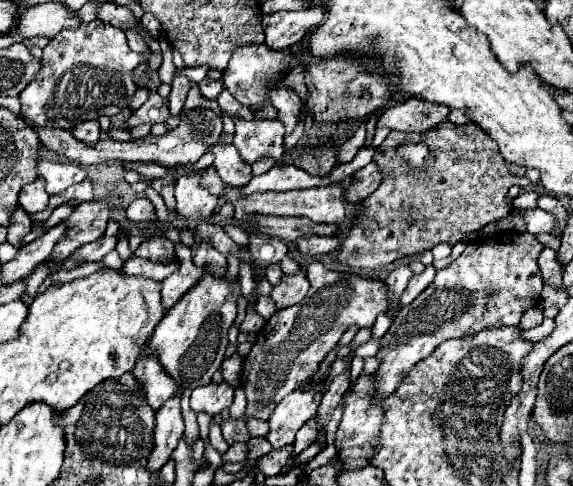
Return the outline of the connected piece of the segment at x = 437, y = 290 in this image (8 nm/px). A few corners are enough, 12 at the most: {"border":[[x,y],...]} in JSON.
{"border":[[534,234],[470,242],[382,338],[344,394],[336,448],[366,466],[376,394],[444,340],[516,326],[538,306]]}

